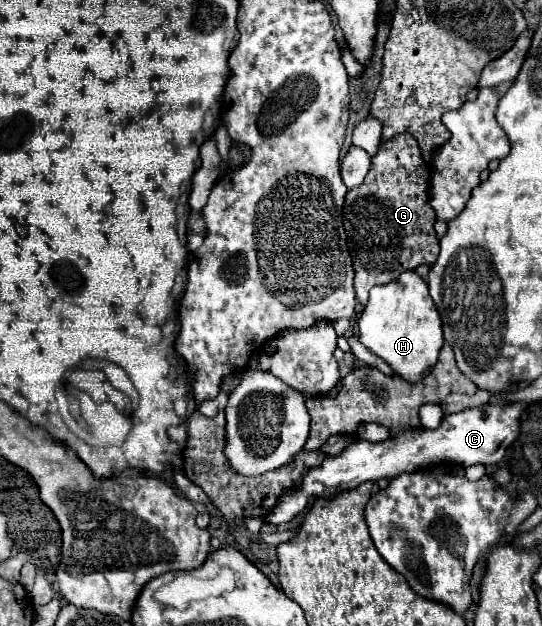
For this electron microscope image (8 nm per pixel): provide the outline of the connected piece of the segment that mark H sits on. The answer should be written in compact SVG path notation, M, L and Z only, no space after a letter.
M408 271L388 285L374 287L370 291L370 301L358 319L360 343L384 359L394 373L410 383L418 383L428 375L428 371L436 365L444 343L440 315L436 313L434 301L428 297L426 281L414 271Z

